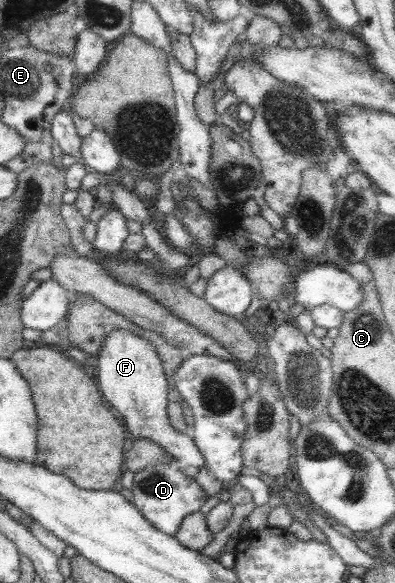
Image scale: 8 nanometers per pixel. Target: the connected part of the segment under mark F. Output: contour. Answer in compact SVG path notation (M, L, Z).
M117 329L105 339L103 351L98 355L99 383L103 395L109 399L113 408L125 418L125 425L136 438L149 438L165 448L183 467L191 466L198 470L205 467L200 450L183 432L167 425L165 403L167 403L167 381L165 369L157 347L142 335Z

